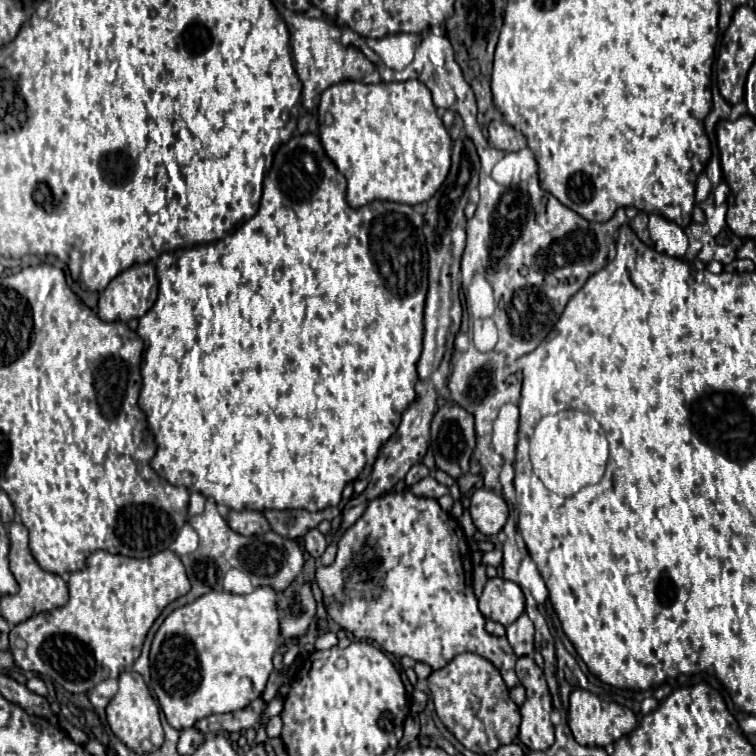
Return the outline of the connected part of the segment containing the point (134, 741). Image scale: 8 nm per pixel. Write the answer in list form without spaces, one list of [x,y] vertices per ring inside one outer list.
[[[124,672],[120,674],[118,682],[120,682],[120,688],[116,696],[110,700],[110,704],[106,706],[106,720],[110,730],[122,744],[126,744],[136,754],[156,752],[164,742],[164,730],[160,724],[160,708],[150,696],[150,690],[144,678],[138,672]]]

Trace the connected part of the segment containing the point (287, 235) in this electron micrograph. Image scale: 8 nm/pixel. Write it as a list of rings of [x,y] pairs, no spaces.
[[[294,134],[276,150],[272,168],[264,176],[259,206],[256,216],[246,220],[226,238],[212,244],[164,252],[158,258],[158,300],[140,318],[138,326],[138,334],[144,340],[142,392],[138,406],[146,414],[156,442],[156,456],[150,464],[170,484],[186,486],[190,492],[214,498],[216,504],[224,504],[230,510],[264,512],[268,508],[306,508],[316,512],[338,506],[344,486],[370,474],[380,448],[396,432],[402,412],[416,396],[416,362],[422,352],[422,318],[428,292],[428,252],[422,232],[424,216],[412,206],[388,200],[374,200],[362,208],[350,208],[346,202],[346,178],[332,164],[316,134]]]

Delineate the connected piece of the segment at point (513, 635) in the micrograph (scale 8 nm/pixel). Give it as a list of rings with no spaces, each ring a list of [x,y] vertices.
[[[522,614],[516,622],[506,628],[508,642],[516,656],[530,656],[534,652],[534,624],[532,620]]]

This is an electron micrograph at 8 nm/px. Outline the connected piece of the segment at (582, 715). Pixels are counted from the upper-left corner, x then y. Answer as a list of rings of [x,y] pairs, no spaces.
[[[578,688],[570,694],[568,724],[570,724],[570,730],[572,730],[578,744],[582,744],[582,746],[608,746],[608,744],[616,742],[618,738],[630,734],[638,726],[638,718],[630,708],[620,706],[616,702],[602,702],[596,694]]]

